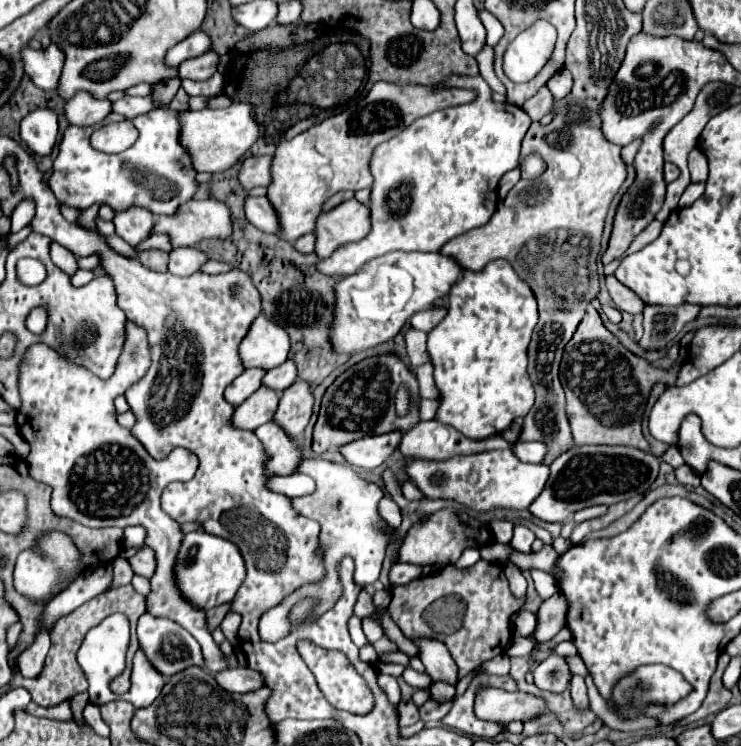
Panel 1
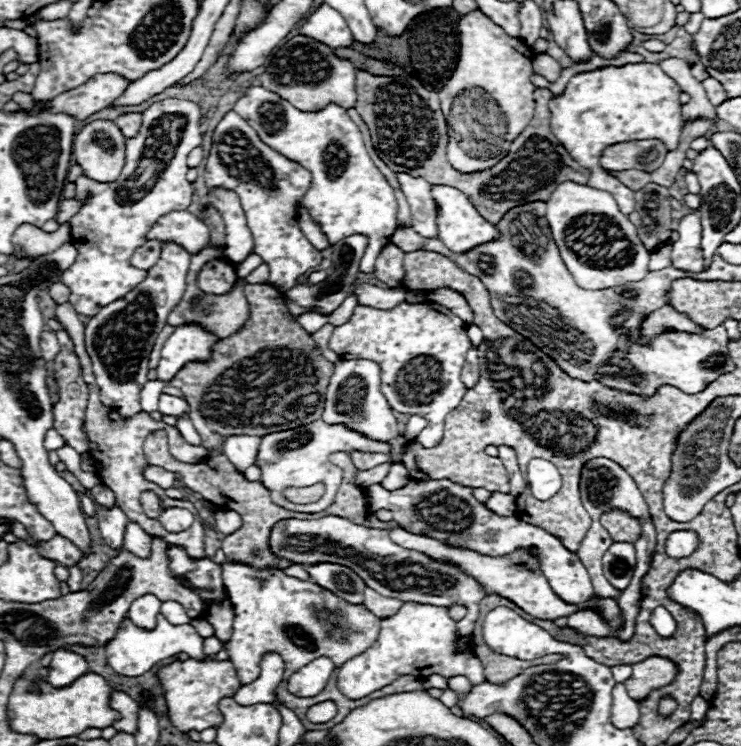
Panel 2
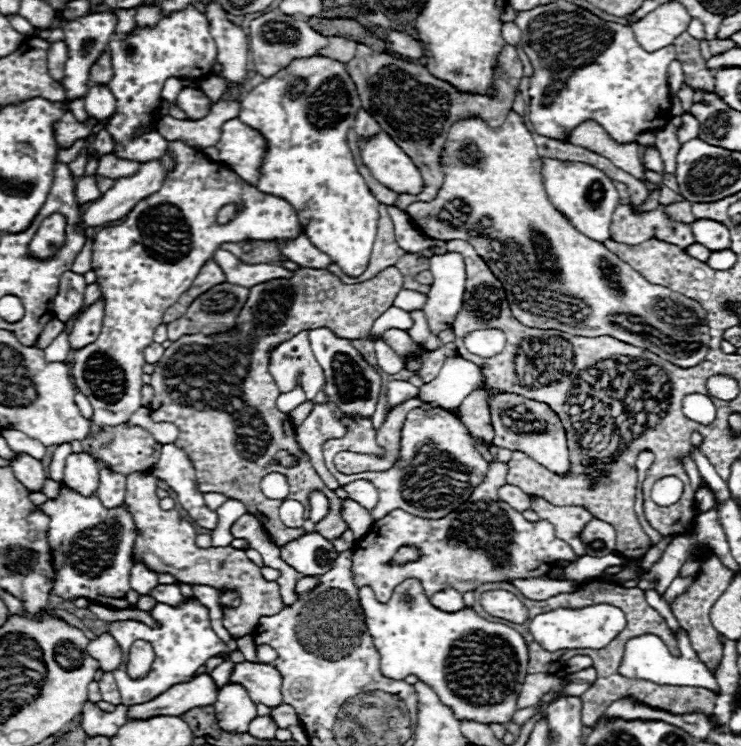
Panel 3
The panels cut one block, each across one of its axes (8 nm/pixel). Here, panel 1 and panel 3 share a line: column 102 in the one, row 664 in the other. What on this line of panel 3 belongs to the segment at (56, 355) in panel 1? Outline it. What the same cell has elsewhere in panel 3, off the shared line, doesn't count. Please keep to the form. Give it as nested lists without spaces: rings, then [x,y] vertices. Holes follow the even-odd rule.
[[[414,578],[398,584],[388,602],[378,602],[368,586],[358,590],[358,600],[366,616],[368,632],[380,654],[380,672],[386,678],[402,680],[408,674],[418,676],[418,680],[436,690],[442,704],[452,708],[458,720],[474,720],[480,724],[506,724],[512,720],[522,682],[528,674],[528,646],[520,632],[506,624],[484,620],[474,612],[474,608],[462,608],[458,612],[444,612],[434,608],[420,582]]]

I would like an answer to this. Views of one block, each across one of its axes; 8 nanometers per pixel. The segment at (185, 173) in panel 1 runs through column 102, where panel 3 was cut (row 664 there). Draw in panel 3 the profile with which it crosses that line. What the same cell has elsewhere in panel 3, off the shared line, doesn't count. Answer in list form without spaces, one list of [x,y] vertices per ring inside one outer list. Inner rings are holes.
[[[184,598],[180,606],[168,606],[168,604],[156,602],[156,606],[150,610],[150,614],[160,624],[158,628],[152,628],[144,622],[132,622],[132,620],[118,620],[118,622],[108,624],[108,632],[118,640],[120,648],[122,648],[122,656],[124,656],[122,664],[128,662],[128,650],[134,640],[150,642],[154,646],[154,654],[156,654],[152,670],[142,680],[130,680],[124,670],[126,666],[114,670],[118,692],[122,696],[122,704],[126,704],[126,706],[148,702],[148,700],[160,696],[162,692],[166,692],[170,686],[192,680],[196,676],[196,670],[200,666],[204,666],[210,656],[226,652],[226,644],[212,630],[210,610],[204,604],[200,604],[196,598],[190,598],[190,600]]]

